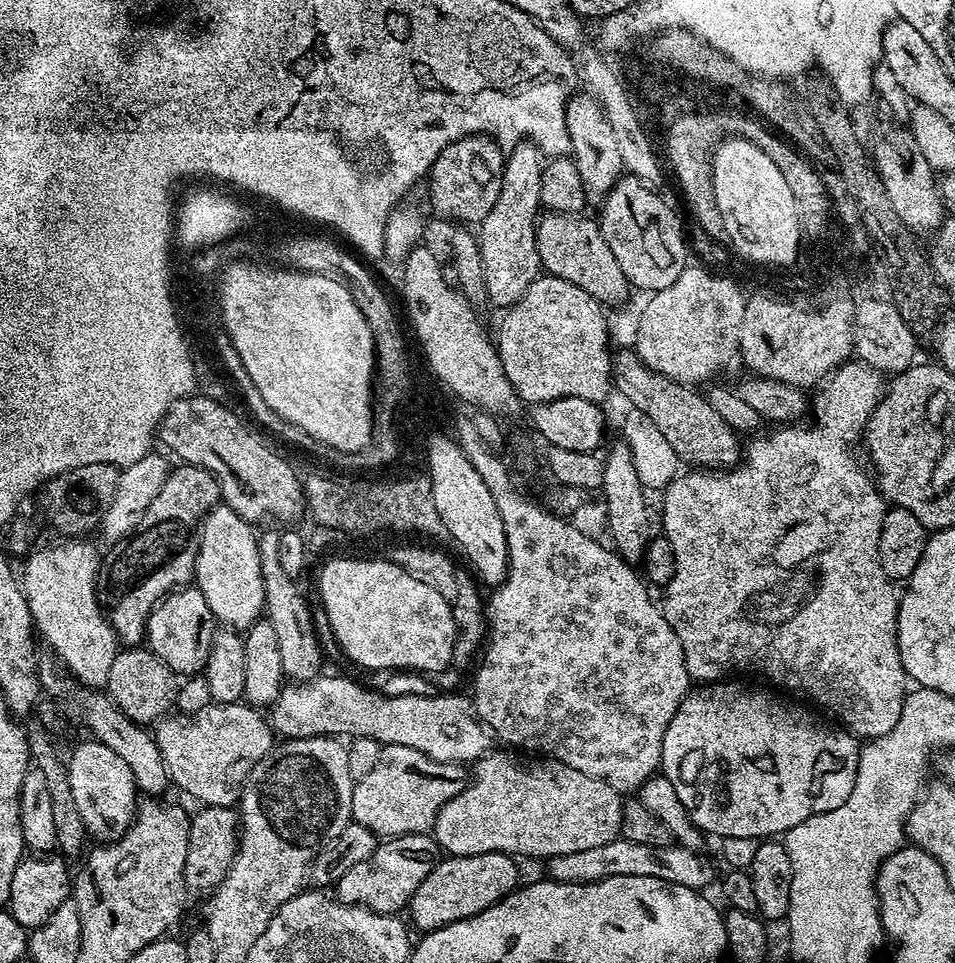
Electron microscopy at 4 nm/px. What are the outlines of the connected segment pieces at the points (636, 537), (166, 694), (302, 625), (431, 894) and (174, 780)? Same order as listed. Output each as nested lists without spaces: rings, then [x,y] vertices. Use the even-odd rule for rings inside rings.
[[[618,442],[609,450],[608,456],[603,457],[604,473],[602,474],[602,495],[604,504],[608,507],[608,528],[616,539],[614,548],[629,564],[636,566],[644,559],[648,550],[650,535],[648,536],[648,504],[644,501],[646,489],[639,481],[634,468],[634,457],[628,445]]]
[[[128,646],[116,653],[114,666],[110,666],[110,678],[106,691],[109,698],[118,706],[118,710],[122,710],[122,714],[126,714],[126,718],[130,718],[135,724],[148,726],[171,713],[168,711],[176,704],[178,677],[175,672],[170,670],[170,666],[166,666],[166,662],[159,660],[147,647]]]
[[[268,532],[259,537],[260,561],[264,582],[264,603],[266,618],[278,634],[278,651],[282,658],[282,670],[292,682],[309,682],[321,675],[320,640],[316,637],[316,624],[312,621],[312,612],[308,609],[308,600],[300,593],[300,584],[282,570],[280,561],[281,533]]]
[[[487,852],[481,856],[448,856],[444,861],[437,863],[432,872],[418,886],[410,901],[412,920],[427,934],[436,928],[445,928],[455,920],[465,920],[477,916],[488,908],[489,903],[484,900],[484,892],[490,898],[503,898],[508,895],[510,888],[509,876],[502,872],[504,866],[512,861],[513,857],[506,852]]]
[[[237,702],[212,704],[200,712],[181,715],[181,720],[161,719],[155,725],[154,739],[169,781],[186,795],[201,800],[201,805],[233,807],[239,801],[250,770],[274,747],[271,727],[256,712],[259,711],[255,707]]]

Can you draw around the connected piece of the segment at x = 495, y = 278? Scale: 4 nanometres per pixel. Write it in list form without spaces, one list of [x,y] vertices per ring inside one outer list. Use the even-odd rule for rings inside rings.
[[[514,153],[508,156],[508,180],[504,180],[502,200],[496,204],[496,208],[492,212],[486,214],[484,225],[481,226],[478,233],[484,266],[485,295],[489,303],[496,304],[500,310],[506,310],[519,303],[533,281],[539,277],[542,268],[536,242],[536,225],[540,204],[537,199],[529,200],[528,198],[529,192],[532,192],[532,185],[526,181],[526,174],[528,174],[528,156],[515,156]]]

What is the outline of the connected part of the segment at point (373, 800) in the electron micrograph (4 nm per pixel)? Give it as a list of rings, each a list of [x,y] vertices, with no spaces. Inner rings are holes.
[[[385,744],[376,753],[374,767],[365,776],[359,777],[352,786],[352,820],[370,830],[377,838],[419,836],[428,834],[436,827],[436,816],[448,800],[460,793],[461,781],[448,776],[449,765],[431,760],[426,754],[410,746]]]

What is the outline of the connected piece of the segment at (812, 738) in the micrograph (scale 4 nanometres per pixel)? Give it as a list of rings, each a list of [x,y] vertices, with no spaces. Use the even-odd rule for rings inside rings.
[[[712,682],[707,686],[697,687],[700,688],[697,692],[696,689],[689,691],[678,706],[678,710],[674,714],[674,718],[670,720],[670,726],[666,728],[666,734],[662,738],[662,754],[660,755],[662,775],[672,783],[674,790],[678,790],[678,798],[682,798],[682,806],[686,806],[688,816],[695,822],[697,828],[707,829],[708,819],[712,819],[712,824],[716,828],[732,828],[730,832],[733,836],[776,838],[794,826],[806,822],[812,816],[830,810],[838,810],[838,806],[842,806],[842,802],[846,802],[846,798],[850,798],[850,794],[854,790],[861,749],[857,737],[847,730],[831,732],[826,725],[819,724],[806,709],[799,708],[796,704],[787,704],[786,701],[779,700],[778,697],[771,696],[768,692],[755,692],[752,688],[739,688],[736,684],[728,683]]]

